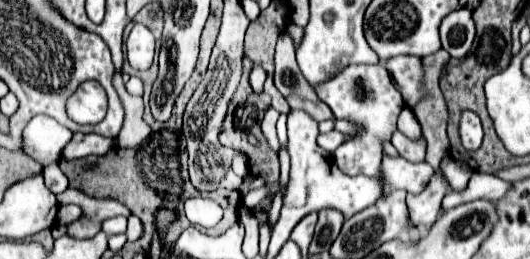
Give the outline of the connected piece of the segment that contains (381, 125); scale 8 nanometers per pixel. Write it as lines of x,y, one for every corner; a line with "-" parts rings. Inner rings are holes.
383,64
349,66
333,80
319,84
315,92
331,108
335,118
349,120
357,126
357,132
333,152
333,158
341,172
377,178
383,188
383,196
389,194
391,188
385,184
385,180
381,180
381,156
385,156
383,142
391,142
391,136
397,130
397,116
405,106
403,96
397,92
397,86
393,84
389,72
383,68

